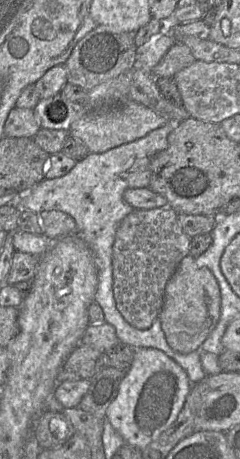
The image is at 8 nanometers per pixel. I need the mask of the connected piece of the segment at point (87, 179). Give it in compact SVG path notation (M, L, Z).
M168 120L163 126L149 132L146 136L120 145L102 153L89 153L65 175L57 178L44 178L30 190L20 193L19 209L38 214L46 210L60 210L75 220L78 234L90 247L98 270L98 287L95 302L103 309L105 321L113 325L120 342L133 348L155 348L164 352L186 372L192 384L198 384L206 376L200 360L200 352L182 354L174 351L168 344L161 322L157 318L148 329L138 329L129 324L116 306L113 293L113 244L116 230L121 221L135 209L125 201L123 194L128 189L127 171L137 158L152 158L168 147L168 136L175 129L176 122Z

